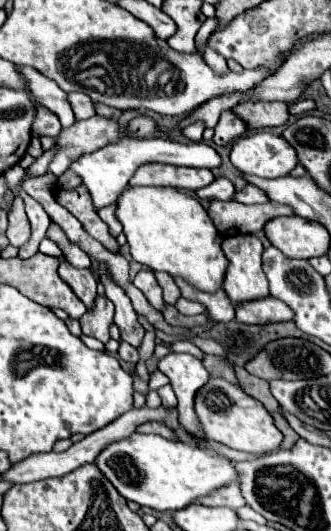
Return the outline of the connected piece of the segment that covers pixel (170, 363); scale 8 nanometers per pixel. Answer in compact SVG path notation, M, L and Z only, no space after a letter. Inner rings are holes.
M170 352L168 356L164 356L158 362L158 370L164 372L170 378L170 384L176 392L178 398L178 414L180 414L180 424L184 430L188 430L194 436L204 436L200 432L200 424L198 418L192 410L192 402L194 402L194 394L198 392L198 388L202 388L208 382L208 372L202 366L202 362L198 358L194 358L192 354L176 354Z

